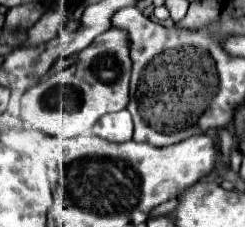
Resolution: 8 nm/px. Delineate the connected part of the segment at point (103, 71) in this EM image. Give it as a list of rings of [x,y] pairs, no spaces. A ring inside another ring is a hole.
[[[110,27],[94,43],[80,53],[84,63],[84,77],[78,77],[78,65],[70,65],[68,69],[62,69],[60,73],[50,73],[44,77],[38,85],[30,87],[22,95],[22,113],[24,119],[40,129],[46,135],[60,135],[60,137],[76,137],[86,131],[104,115],[112,111],[122,111],[130,97],[128,97],[128,85],[130,85],[130,71],[132,71],[132,59],[130,59],[130,41],[126,35],[126,29]]]

